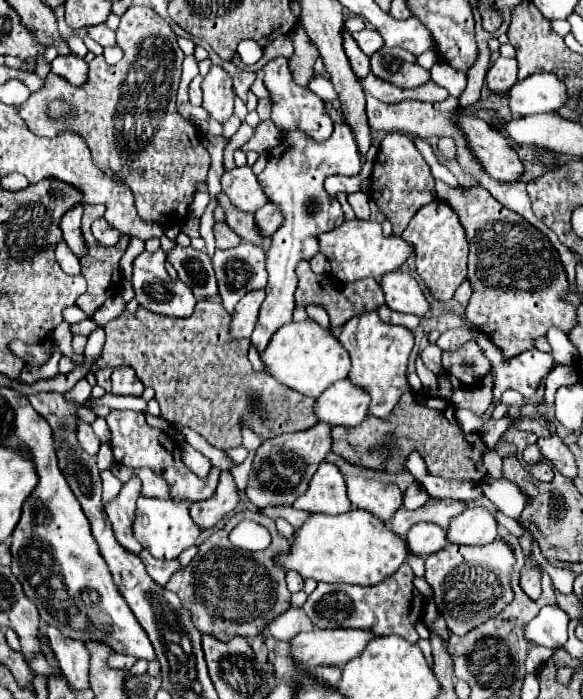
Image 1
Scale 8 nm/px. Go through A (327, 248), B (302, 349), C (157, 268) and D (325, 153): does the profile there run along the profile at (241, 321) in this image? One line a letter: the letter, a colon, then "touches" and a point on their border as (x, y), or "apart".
A: apart
B: apart
C: apart
D: touches (258, 313)

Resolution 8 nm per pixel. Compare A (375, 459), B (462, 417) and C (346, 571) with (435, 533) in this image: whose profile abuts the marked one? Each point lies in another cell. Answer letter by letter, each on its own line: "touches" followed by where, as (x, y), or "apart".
A: apart
B: apart
C: touches (407, 545)

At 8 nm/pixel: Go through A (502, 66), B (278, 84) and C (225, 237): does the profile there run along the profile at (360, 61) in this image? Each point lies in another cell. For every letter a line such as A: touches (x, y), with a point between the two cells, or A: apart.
A: apart
B: apart
C: apart

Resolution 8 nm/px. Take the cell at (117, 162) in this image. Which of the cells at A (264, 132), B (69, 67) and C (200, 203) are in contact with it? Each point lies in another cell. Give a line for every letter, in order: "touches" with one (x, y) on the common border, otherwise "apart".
A: apart
B: touches (70, 81)
C: touches (191, 201)

